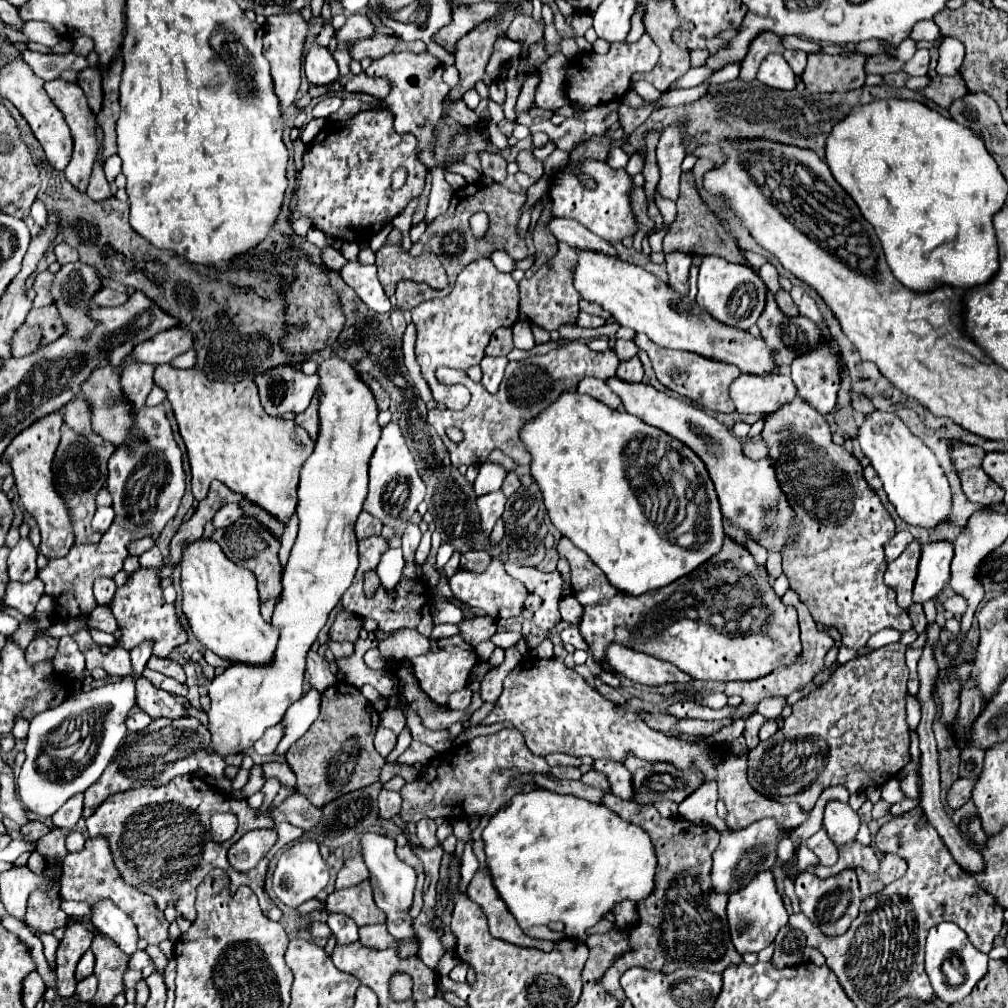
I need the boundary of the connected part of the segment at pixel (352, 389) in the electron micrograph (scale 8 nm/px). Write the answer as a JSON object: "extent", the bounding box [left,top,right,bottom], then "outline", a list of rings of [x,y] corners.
{"extent":[208,358,380,754],"outline":[[[330,358],[318,366],[320,374],[320,386],[322,396],[320,396],[320,434],[316,440],[316,448],[312,456],[304,462],[302,472],[300,472],[300,486],[298,486],[298,518],[300,518],[300,528],[298,528],[298,538],[294,542],[294,548],[290,552],[288,564],[284,566],[282,572],[282,594],[280,602],[274,608],[272,614],[272,626],[280,630],[280,640],[278,648],[274,652],[274,660],[268,664],[244,664],[244,662],[234,662],[230,664],[220,676],[216,676],[210,682],[210,700],[212,708],[208,710],[208,720],[210,726],[208,730],[212,732],[212,748],[220,754],[236,754],[244,748],[250,748],[266,728],[276,726],[288,706],[296,702],[302,696],[302,680],[306,672],[306,654],[310,646],[314,644],[318,632],[326,624],[332,608],[340,602],[342,594],[348,590],[352,584],[352,578],[358,568],[358,554],[356,554],[356,536],[354,536],[354,522],[358,514],[362,512],[362,502],[368,494],[368,460],[378,444],[380,438],[380,426],[376,422],[378,408],[374,402],[372,392],[368,386],[358,378],[358,372],[354,368],[340,360],[340,358]]]}

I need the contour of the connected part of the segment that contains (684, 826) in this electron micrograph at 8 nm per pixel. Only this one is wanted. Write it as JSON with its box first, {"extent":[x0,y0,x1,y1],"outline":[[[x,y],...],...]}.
{"extent":[598,792,742,1004],"outline":[[[604,792],[600,804],[616,812],[622,820],[640,826],[650,836],[658,856],[658,872],[654,876],[654,892],[636,904],[640,922],[630,928],[630,952],[624,952],[624,956],[620,956],[604,976],[598,978],[598,984],[602,984],[618,1004],[622,1004],[624,994],[620,992],[618,982],[632,966],[666,974],[678,968],[698,968],[722,974],[730,964],[742,964],[742,956],[730,940],[726,920],[728,896],[714,894],[710,884],[712,852],[720,842],[720,834],[706,824],[692,824],[682,818],[662,818],[654,806],[638,806],[614,796],[612,792]]]}

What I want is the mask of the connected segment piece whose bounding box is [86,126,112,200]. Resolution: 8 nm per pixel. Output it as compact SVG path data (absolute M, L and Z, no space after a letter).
M96 126L96 140L98 140L98 158L96 158L96 164L94 164L94 170L92 170L92 178L88 182L88 188L86 188L86 194L92 198L92 200L104 200L108 198L112 192L110 192L110 184L104 176L104 160L102 160L102 140L104 140L104 132L100 126Z

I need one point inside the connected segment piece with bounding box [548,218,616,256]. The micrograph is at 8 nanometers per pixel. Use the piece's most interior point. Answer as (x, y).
(568, 231)

